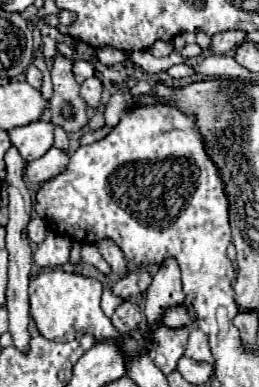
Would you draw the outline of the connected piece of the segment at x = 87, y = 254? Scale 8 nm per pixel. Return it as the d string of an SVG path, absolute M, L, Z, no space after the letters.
M84 244L82 246L82 262L86 262L86 264L92 264L92 266L96 266L102 274L110 274L110 266L106 264L106 260L98 254L98 248L94 246L94 244Z

